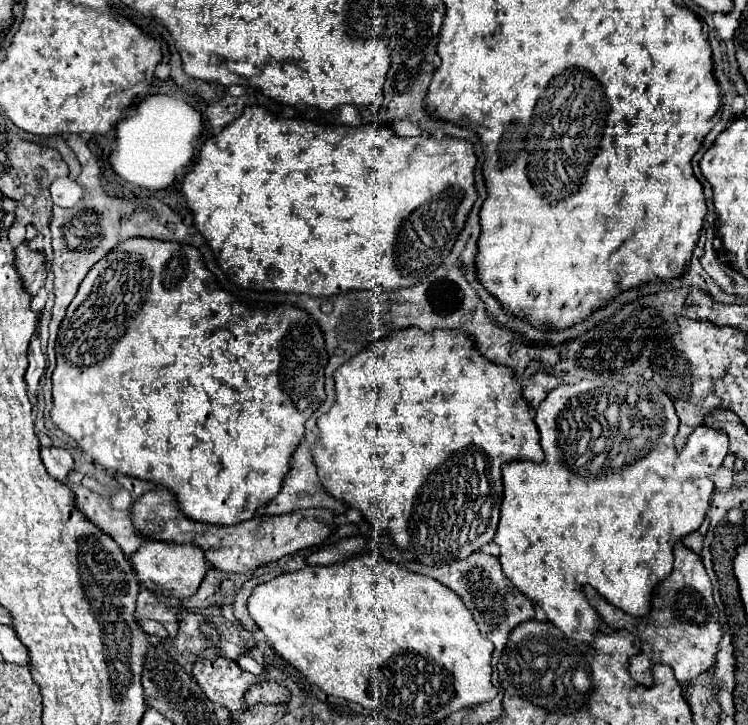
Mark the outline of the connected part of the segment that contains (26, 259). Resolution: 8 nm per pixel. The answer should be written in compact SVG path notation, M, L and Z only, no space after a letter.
M23 240L17 250L15 250L17 258L15 258L15 266L23 278L25 288L29 290L31 296L37 294L37 290L45 284L47 278L47 268L45 268L45 254L31 250L29 242Z

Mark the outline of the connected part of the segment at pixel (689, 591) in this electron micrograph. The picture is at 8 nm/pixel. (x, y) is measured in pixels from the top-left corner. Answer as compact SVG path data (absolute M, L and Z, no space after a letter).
M677 542L673 548L675 566L673 572L661 580L653 594L651 594L651 610L645 618L635 618L615 606L611 606L603 596L599 596L591 586L583 586L583 594L589 600L589 604L597 610L601 620L609 624L611 628L623 628L627 626L629 632L637 634L643 648L639 654L629 658L629 674L633 680L637 680L641 686L651 686L651 666L661 662L673 668L675 678L685 684L689 680L695 680L699 674L709 670L715 664L717 644L721 638L721 626L717 620L717 608L713 602L713 588L709 582L709 576L705 574L701 556L689 550L685 544Z

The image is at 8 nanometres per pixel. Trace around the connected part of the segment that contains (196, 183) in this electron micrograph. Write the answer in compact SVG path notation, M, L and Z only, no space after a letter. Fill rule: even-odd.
M247 106L243 114L225 126L219 134L211 136L199 152L199 160L193 170L185 176L181 194L187 198L187 206L195 214L195 226L207 238L209 246L217 254L217 262L231 282L253 288L255 291L279 290L295 294L313 296L335 296L349 290L369 290L381 288L393 290L407 288L421 282L427 274L437 270L441 262L449 256L457 236L461 234L465 220L477 200L475 188L475 164L477 156L473 144L463 138L445 136L441 140L433 136L397 136L391 126L323 126L309 122L305 118L279 118L271 114L265 106ZM267 268L277 268L281 274L277 278L267 276Z

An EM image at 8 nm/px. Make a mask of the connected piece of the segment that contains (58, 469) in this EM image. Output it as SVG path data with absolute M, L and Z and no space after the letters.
M55 446L43 448L43 450L41 450L41 458L43 458L43 464L45 464L47 472L49 472L53 478L61 480L61 482L69 476L69 472L71 472L73 466L75 466L73 456L71 456L69 450L65 450L65 448L55 448Z

